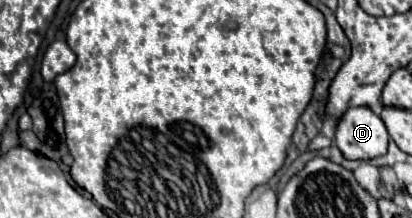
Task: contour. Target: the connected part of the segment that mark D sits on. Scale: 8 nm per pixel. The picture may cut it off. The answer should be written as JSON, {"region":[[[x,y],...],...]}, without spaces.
{"region":[[[349,107],[335,133],[335,145],[345,159],[373,159],[385,155],[389,133],[369,107]]]}

